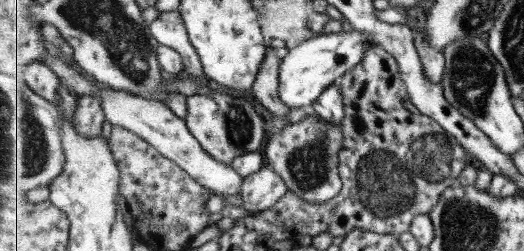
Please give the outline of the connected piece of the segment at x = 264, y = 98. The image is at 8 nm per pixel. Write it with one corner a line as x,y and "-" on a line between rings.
268,47
266,58
262,62
262,68
258,72
258,80
254,82
253,94
255,98
270,113
278,117
286,116
290,107
286,106
279,98
280,87
280,65
283,59
280,59
274,48

